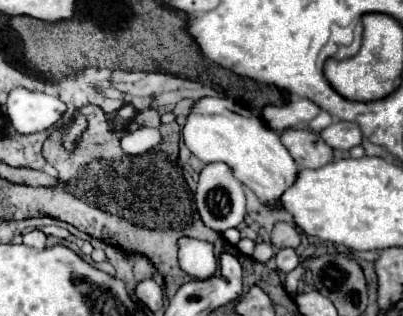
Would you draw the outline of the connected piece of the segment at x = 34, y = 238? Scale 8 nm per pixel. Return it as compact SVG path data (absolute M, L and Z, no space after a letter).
M39 230L29 232L29 234L23 236L23 244L33 246L33 248L37 248L37 250L45 250L45 240L47 240L47 236L45 236L43 232L39 232Z

